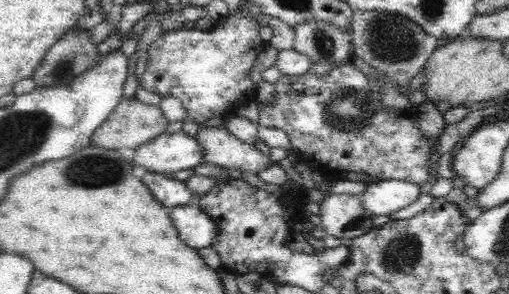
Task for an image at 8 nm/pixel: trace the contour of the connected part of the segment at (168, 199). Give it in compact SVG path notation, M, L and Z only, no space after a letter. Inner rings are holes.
M147 172L142 175L144 185L151 190L152 196L156 198L164 208L172 209L182 205L195 203L195 196L186 187L185 182L180 182L174 177L167 178L164 174Z

